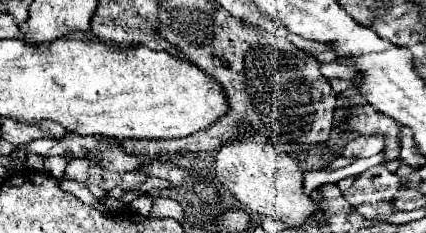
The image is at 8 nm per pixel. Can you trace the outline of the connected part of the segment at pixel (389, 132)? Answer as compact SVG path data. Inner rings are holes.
M372 105L366 109L354 110L344 121L339 123L341 131L355 131L359 135L383 135L385 137L385 159L383 163L395 161L399 157L399 125L389 117L383 117Z

